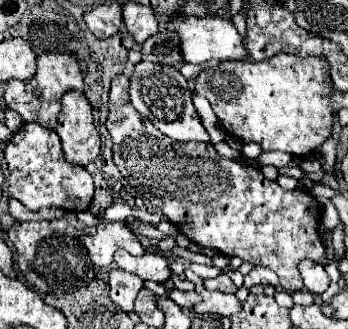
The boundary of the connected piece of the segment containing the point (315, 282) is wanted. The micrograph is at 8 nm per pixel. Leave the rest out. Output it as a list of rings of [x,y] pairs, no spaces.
[[[303,259],[303,261],[299,263],[299,271],[301,271],[301,277],[303,277],[305,287],[307,287],[313,295],[321,295],[321,293],[329,287],[329,283],[331,283],[331,279],[329,279],[329,275],[325,273],[323,265],[319,265],[319,263],[311,261],[311,259]]]

